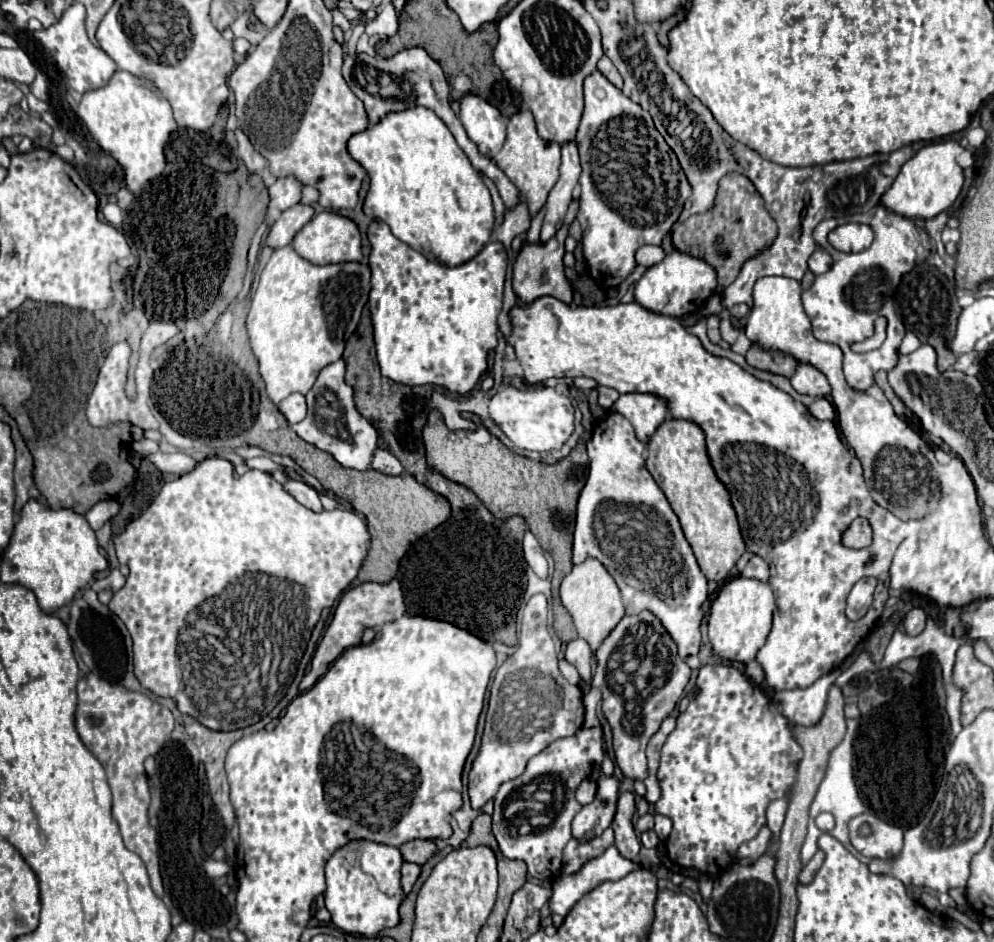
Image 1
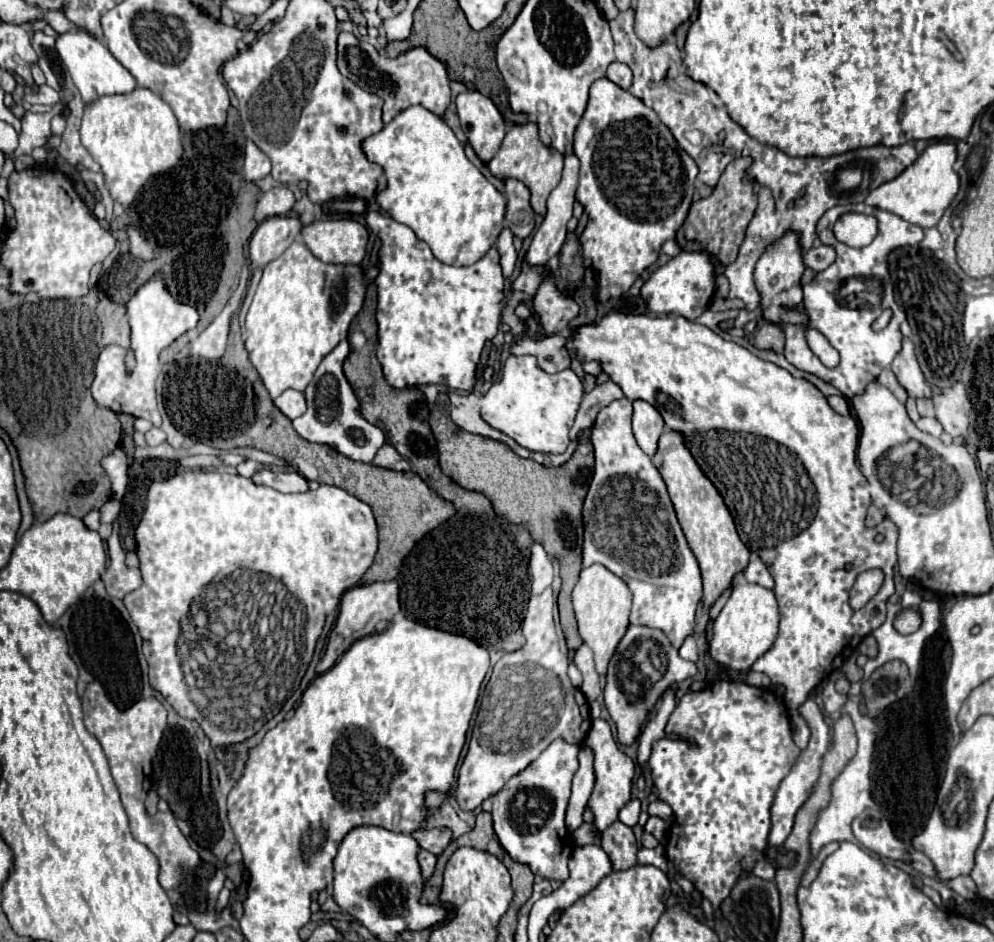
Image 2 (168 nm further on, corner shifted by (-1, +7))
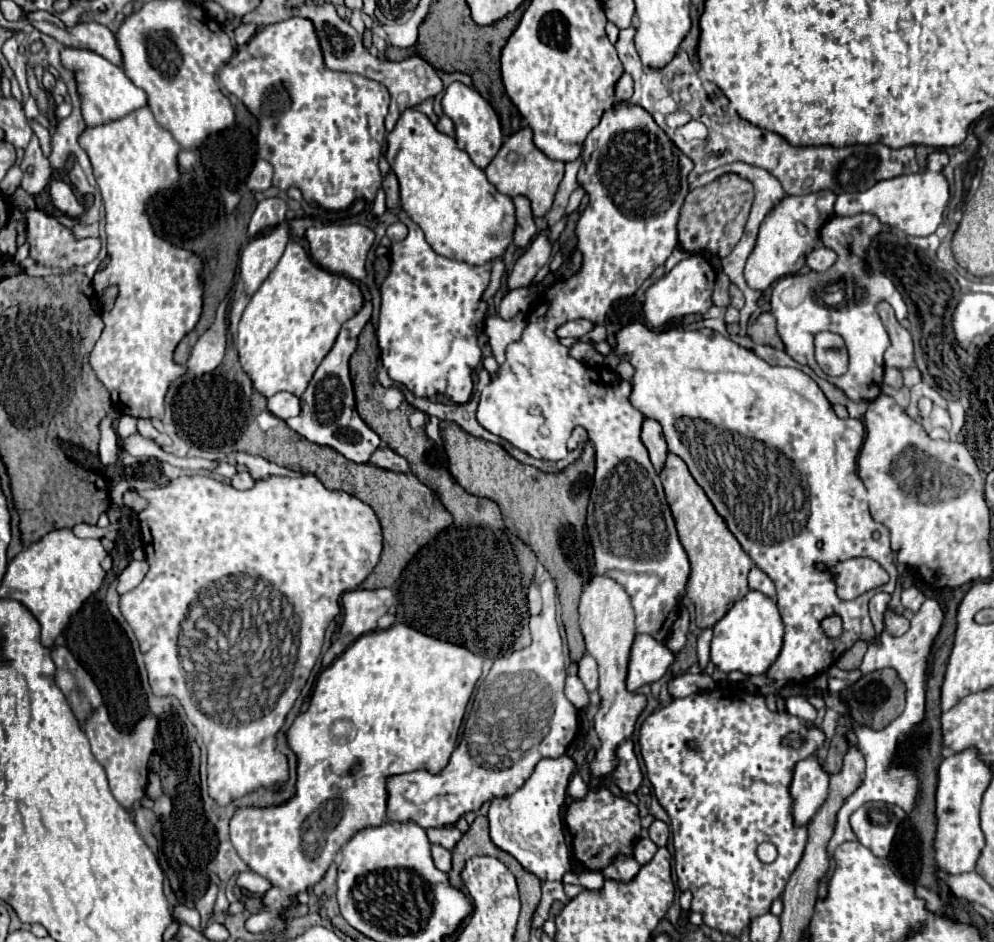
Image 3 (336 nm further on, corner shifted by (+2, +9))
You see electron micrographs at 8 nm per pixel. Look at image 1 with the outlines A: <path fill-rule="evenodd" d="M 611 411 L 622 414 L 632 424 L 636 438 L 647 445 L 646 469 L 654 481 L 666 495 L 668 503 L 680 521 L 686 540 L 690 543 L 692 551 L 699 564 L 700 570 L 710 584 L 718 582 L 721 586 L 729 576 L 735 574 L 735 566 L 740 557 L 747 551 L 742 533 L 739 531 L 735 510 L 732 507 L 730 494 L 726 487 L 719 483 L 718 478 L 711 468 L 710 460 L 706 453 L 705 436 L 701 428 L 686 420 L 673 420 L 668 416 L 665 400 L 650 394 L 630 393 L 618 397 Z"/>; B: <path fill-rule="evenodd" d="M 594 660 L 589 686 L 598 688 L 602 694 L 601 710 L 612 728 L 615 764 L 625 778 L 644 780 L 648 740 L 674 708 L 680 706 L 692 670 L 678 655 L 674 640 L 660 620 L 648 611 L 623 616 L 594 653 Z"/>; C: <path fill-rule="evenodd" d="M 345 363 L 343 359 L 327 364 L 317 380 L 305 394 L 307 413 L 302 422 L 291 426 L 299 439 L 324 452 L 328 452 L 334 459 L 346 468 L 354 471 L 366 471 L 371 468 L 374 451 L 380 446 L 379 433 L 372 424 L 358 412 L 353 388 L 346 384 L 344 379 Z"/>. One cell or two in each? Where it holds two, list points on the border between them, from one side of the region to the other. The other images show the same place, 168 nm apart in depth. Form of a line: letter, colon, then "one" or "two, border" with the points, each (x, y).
A: two, border (668, 416), (650, 436), (646, 444)
B: one
C: one

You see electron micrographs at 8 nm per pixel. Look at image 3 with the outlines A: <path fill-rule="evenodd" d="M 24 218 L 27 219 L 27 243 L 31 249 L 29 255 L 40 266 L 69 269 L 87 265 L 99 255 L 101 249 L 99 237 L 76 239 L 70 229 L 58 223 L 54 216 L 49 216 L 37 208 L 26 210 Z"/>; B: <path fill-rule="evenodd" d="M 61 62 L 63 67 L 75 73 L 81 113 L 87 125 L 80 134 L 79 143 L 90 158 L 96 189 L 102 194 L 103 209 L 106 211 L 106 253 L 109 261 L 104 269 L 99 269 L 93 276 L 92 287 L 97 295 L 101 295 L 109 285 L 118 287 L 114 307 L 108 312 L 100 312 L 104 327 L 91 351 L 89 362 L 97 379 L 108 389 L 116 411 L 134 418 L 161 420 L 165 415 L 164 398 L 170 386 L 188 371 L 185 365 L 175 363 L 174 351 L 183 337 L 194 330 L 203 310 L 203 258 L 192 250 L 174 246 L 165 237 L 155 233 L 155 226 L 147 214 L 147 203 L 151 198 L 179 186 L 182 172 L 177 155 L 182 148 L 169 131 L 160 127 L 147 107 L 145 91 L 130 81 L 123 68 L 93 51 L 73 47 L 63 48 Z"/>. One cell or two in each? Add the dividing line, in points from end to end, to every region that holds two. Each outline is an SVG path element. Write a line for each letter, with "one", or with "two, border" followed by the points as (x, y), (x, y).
A: one
B: two, border (146, 106), (135, 108), (121, 118), (100, 123), (97, 126), (87, 127)

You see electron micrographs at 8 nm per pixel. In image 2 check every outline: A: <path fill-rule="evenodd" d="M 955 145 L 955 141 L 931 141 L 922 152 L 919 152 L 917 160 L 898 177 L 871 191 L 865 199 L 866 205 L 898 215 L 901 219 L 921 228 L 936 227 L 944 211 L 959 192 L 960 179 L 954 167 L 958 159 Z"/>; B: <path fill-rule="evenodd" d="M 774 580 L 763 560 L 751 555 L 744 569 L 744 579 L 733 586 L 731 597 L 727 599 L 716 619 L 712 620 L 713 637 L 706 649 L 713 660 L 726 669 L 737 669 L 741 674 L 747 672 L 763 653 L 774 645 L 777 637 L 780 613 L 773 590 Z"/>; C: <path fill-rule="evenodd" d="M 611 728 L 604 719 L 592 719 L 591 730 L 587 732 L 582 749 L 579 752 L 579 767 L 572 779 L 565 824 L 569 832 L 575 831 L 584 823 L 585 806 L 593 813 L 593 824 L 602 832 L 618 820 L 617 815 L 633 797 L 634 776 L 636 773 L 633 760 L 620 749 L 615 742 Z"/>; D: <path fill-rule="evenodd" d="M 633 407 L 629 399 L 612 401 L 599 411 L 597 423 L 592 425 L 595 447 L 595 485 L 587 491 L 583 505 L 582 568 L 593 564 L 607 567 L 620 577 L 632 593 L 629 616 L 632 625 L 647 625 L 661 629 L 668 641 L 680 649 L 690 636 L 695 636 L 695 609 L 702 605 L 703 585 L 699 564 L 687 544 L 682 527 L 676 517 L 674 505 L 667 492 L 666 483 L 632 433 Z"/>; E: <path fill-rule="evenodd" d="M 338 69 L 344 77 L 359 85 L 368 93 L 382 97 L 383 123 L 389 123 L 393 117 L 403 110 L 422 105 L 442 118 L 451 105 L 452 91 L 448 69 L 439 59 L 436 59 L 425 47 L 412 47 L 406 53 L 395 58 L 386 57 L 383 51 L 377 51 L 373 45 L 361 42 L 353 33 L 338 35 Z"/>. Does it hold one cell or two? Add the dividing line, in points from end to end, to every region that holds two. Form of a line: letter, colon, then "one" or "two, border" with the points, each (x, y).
A: one
B: two, border (743, 579), (758, 584), (772, 589)
C: two, border (583, 744), (586, 744), (592, 753), (592, 766), (595, 777), (586, 805)
D: one
E: one

